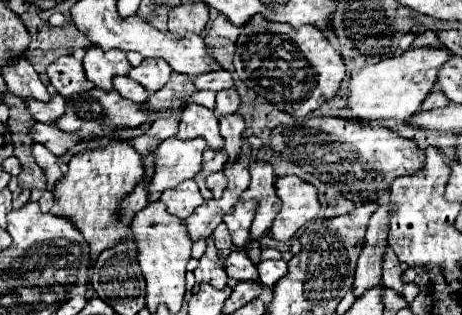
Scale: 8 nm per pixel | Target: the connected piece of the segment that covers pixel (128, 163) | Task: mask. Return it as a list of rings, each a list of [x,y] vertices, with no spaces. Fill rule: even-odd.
[[[112,139],[106,147],[76,153],[68,163],[66,175],[62,175],[52,191],[54,205],[50,213],[72,219],[90,243],[92,257],[98,257],[104,249],[114,247],[118,241],[130,237],[128,227],[116,219],[116,203],[134,189],[142,175],[144,167],[140,153],[130,145],[130,141]]]

